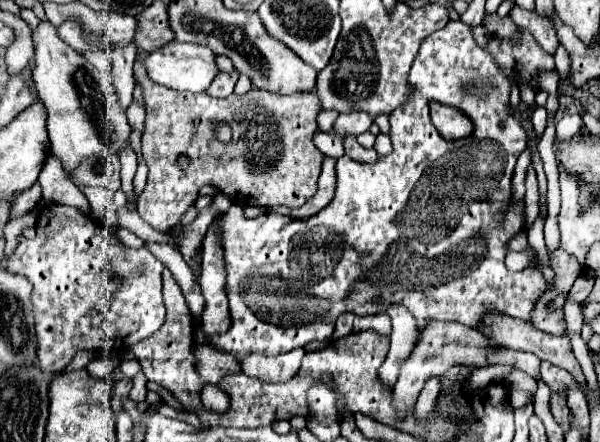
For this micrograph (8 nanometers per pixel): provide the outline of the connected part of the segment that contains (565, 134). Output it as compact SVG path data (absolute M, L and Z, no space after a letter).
M579 114L567 115L558 121L556 125L555 141L570 139L584 127L582 117Z

